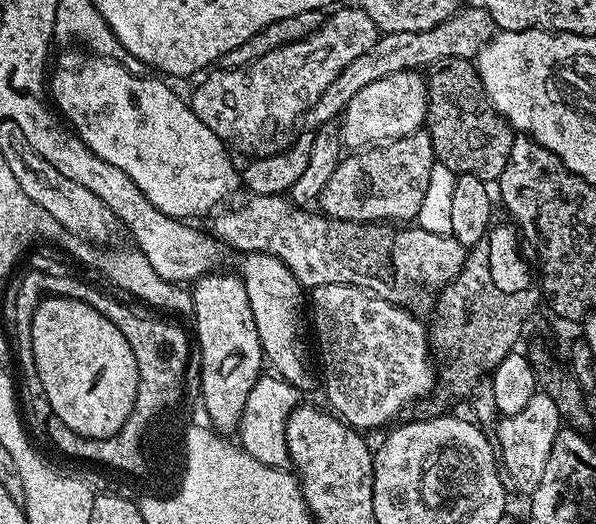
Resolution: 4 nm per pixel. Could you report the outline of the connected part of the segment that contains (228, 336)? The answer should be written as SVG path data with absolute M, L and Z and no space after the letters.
M222 273L206 274L193 283L192 321L198 333L196 358L198 354L202 361L202 406L210 417L209 425L218 432L234 432L239 429L246 398L263 373L264 355L252 316L252 304L248 304L248 292L241 277L237 273Z

